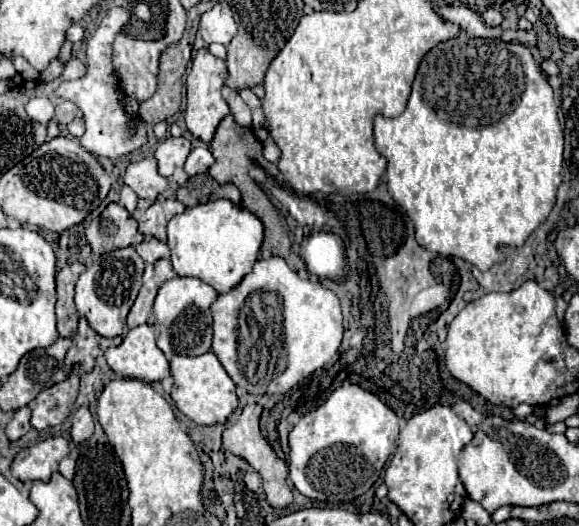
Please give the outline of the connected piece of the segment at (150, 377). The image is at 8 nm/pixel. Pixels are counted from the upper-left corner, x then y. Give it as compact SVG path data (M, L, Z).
M150 325L130 329L118 347L104 351L104 357L110 369L122 377L152 383L170 375L168 359L156 347L156 333Z

